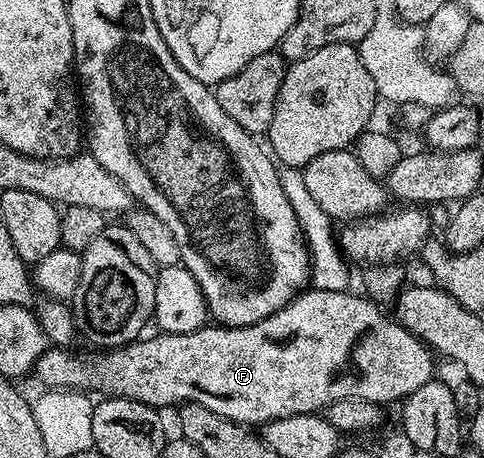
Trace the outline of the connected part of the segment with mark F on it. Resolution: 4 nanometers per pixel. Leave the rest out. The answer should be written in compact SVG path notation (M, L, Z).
M311 287L306 291L300 292L298 297L293 298L289 304L281 307L273 315L269 315L252 325L228 327L218 323L208 323L202 329L192 333L160 332L158 334L159 337L144 336L142 339L132 341L129 345L121 345L117 349L95 351L92 357L82 357L79 353L70 353L72 350L67 347L47 347L44 348L43 354L37 359L33 373L34 376L39 376L40 383L47 389L78 389L86 391L91 395L99 393L97 395L106 395L108 398L124 397L127 400L136 400L137 403L154 407L162 407L161 405L178 407L188 401L192 401L201 407L209 407L209 411L213 411L217 415L228 417L229 420L238 421L240 425L248 427L262 427L268 421L278 417L288 417L298 413L319 413L326 410L327 406L332 405L337 399L360 397L361 399L369 399L370 401L378 401L380 403L388 403L387 401L402 402L403 398L415 391L417 387L421 387L426 381L432 380L434 373L431 372L435 369L434 359L436 360L436 358L433 356L432 350L420 338L415 337L403 325L400 325L398 320L391 318L390 321L382 313L384 310L378 304L366 296L360 295L358 297L353 292L323 291Z

